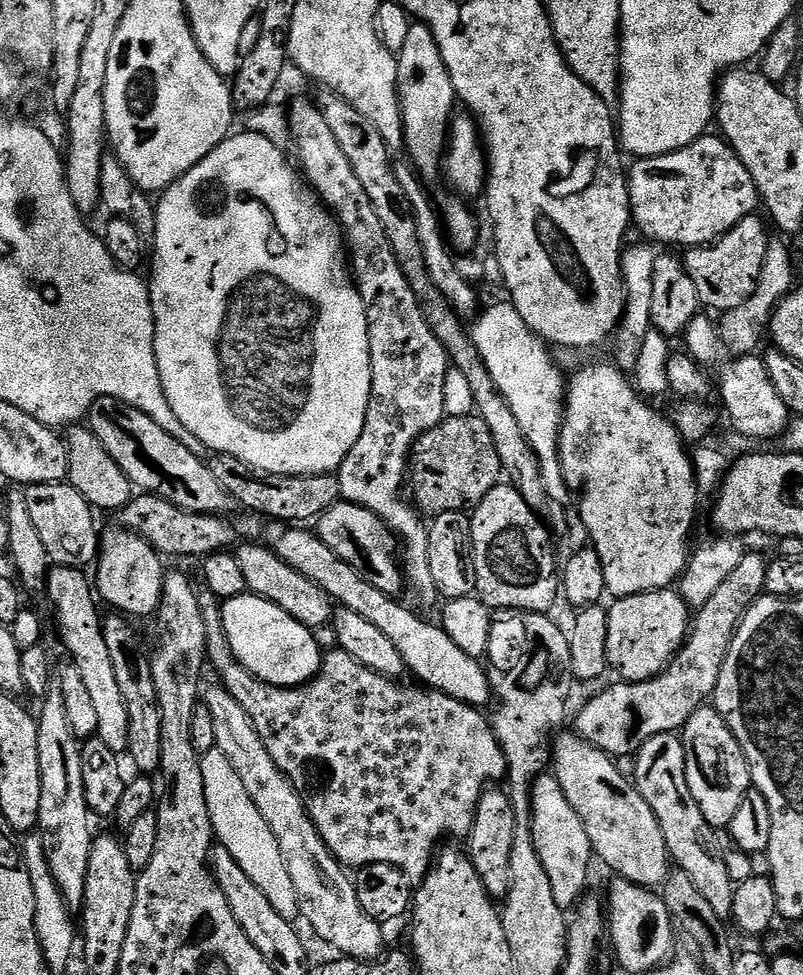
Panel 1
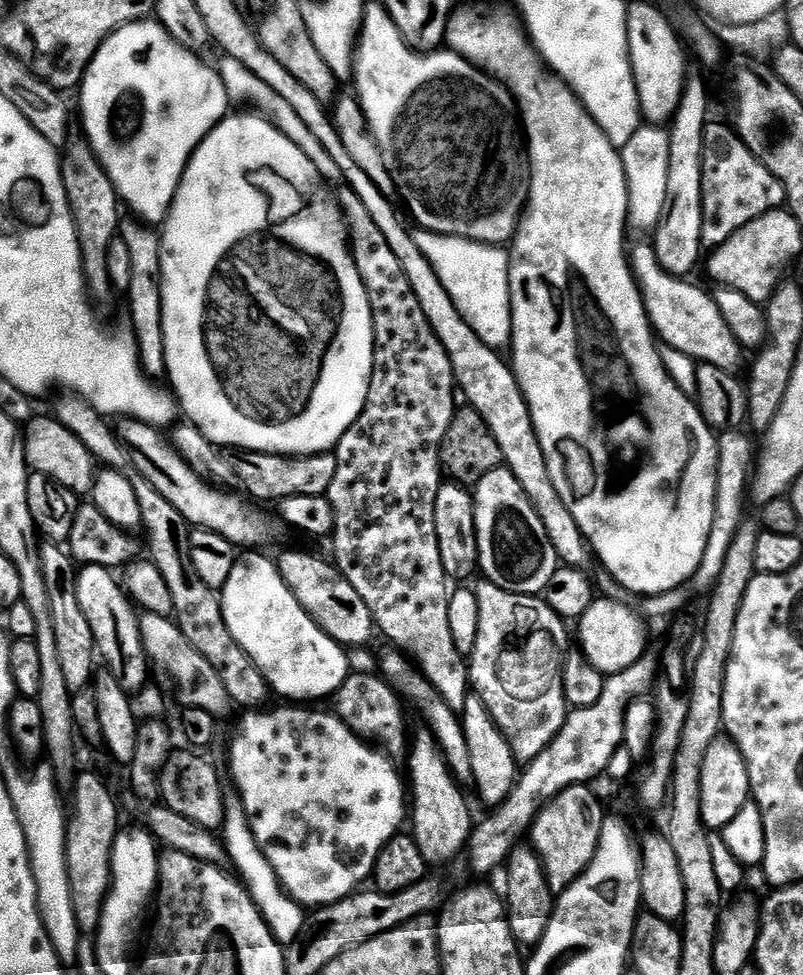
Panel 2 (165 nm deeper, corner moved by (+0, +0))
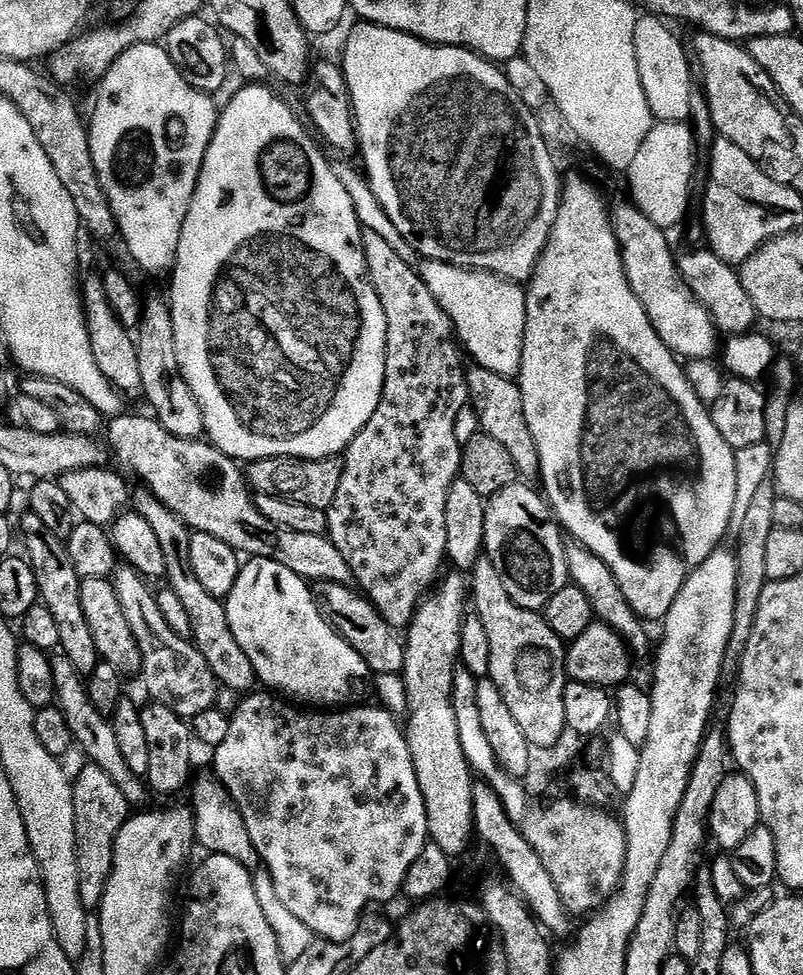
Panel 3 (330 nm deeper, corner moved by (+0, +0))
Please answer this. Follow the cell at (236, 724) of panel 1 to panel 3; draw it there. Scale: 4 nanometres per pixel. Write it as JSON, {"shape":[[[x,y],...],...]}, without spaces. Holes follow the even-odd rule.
{"shape":[[[120,562],[117,565],[116,573],[111,573],[110,579],[118,594],[118,603],[122,605],[122,614],[126,614],[126,622],[130,622],[134,642],[138,642],[142,654],[139,679],[144,680],[145,690],[152,695],[149,697],[155,703],[170,706],[185,718],[210,710],[217,703],[218,681],[210,666],[206,666],[206,658],[202,658],[192,640],[178,638],[178,634],[166,626],[166,618],[162,618],[162,610],[158,610],[153,589],[148,589],[149,581],[129,564]]]}

